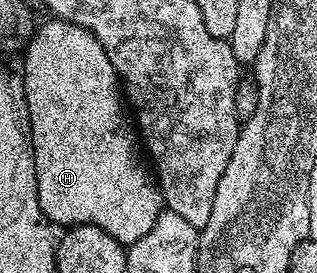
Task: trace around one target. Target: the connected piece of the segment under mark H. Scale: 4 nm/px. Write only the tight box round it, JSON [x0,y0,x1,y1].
[20,19,163,247]

